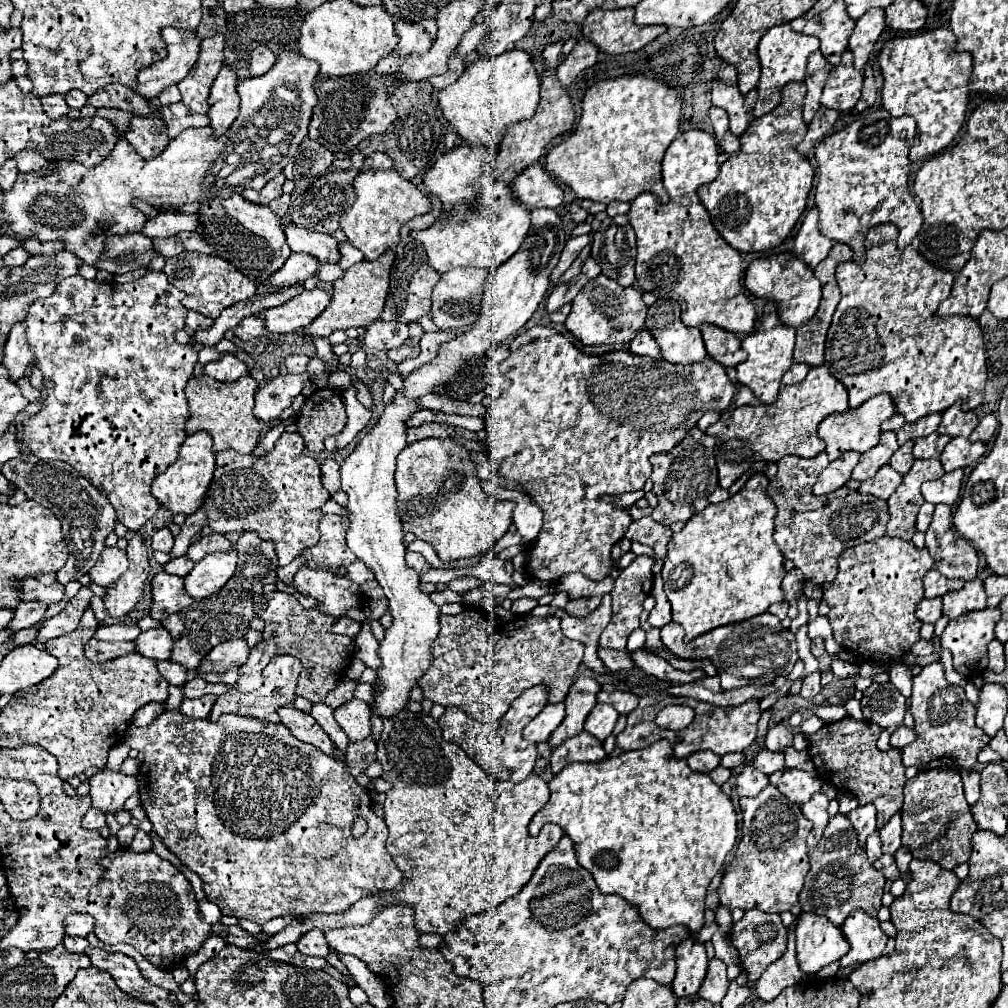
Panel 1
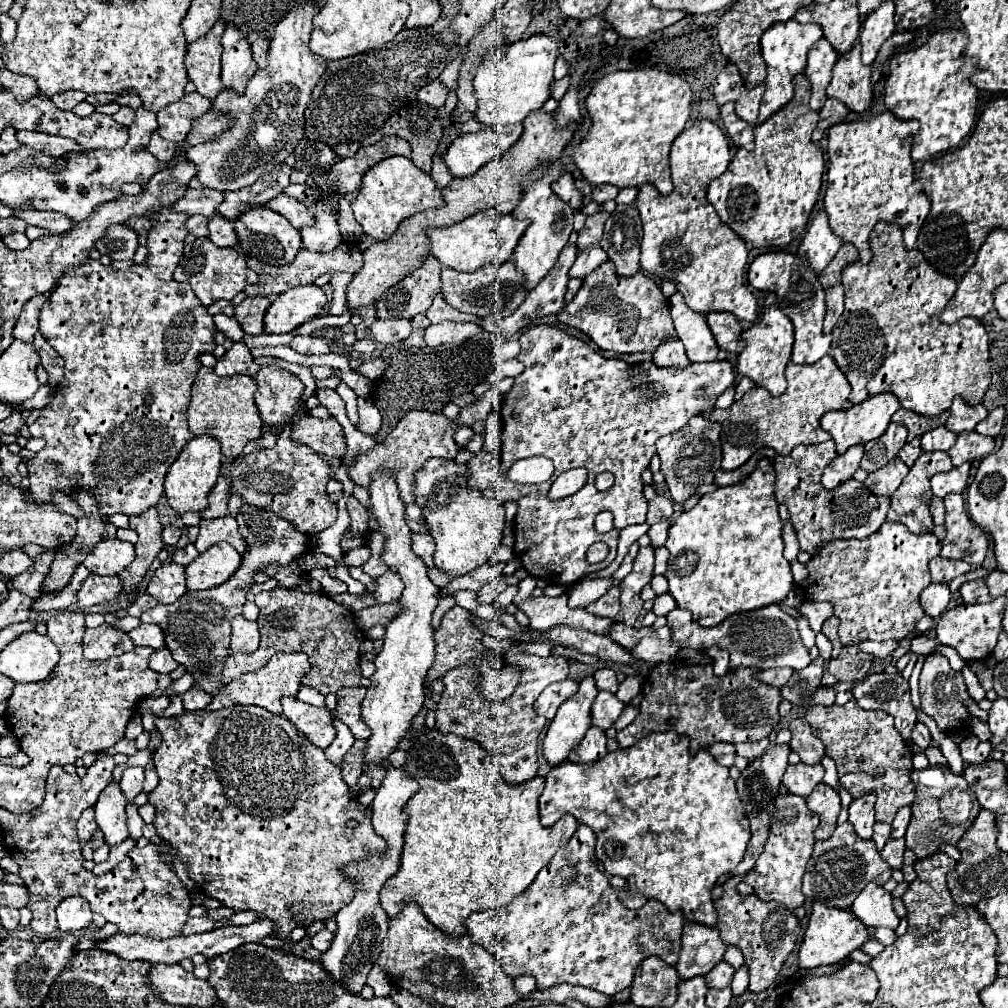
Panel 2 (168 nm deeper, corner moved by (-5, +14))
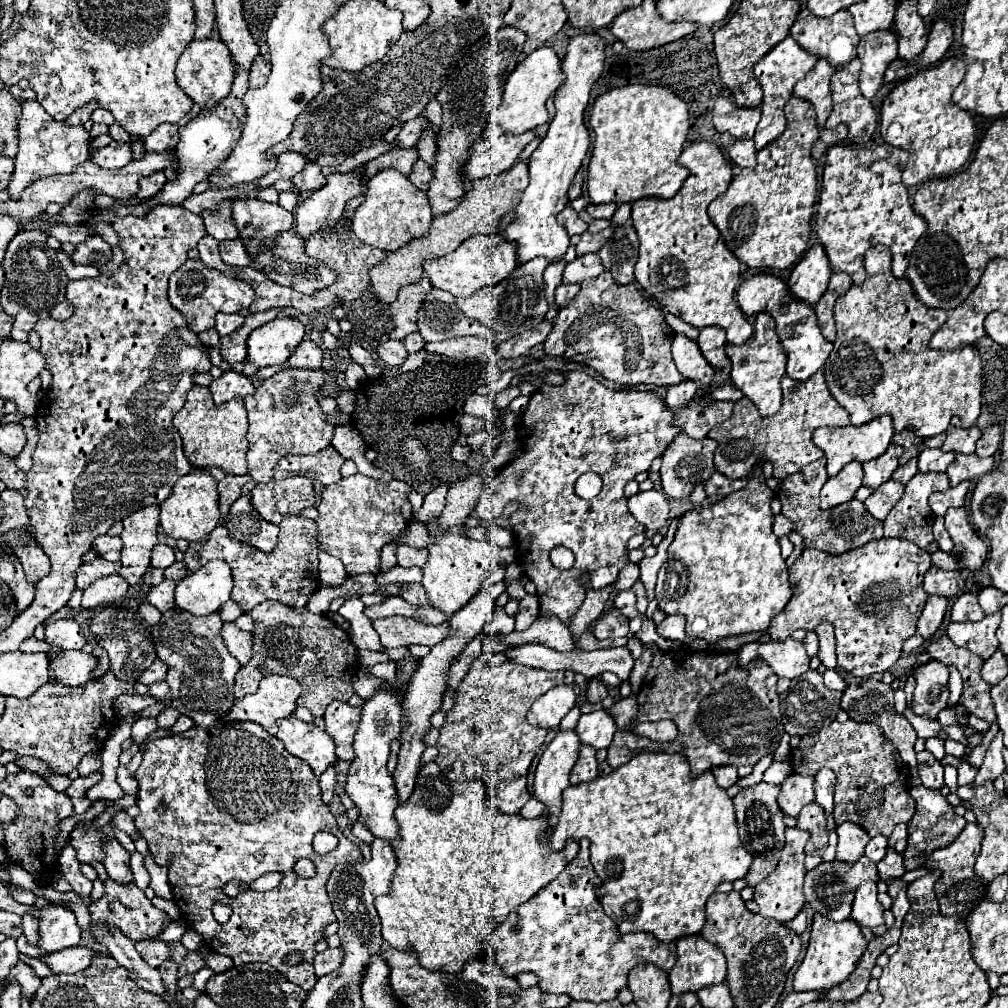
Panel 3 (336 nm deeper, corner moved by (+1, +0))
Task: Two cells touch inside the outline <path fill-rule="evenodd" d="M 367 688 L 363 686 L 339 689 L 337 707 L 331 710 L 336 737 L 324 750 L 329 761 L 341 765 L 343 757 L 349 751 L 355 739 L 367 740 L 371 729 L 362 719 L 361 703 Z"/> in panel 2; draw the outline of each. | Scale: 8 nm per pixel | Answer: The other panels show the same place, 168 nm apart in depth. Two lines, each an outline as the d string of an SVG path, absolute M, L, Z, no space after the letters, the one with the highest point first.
M363 686L339 689L337 696L337 707L339 717L347 728L353 733L355 739L367 740L370 738L371 729L362 719L361 703L366 696L367 688Z
M331 710L333 724L336 731L336 737L330 746L324 750L324 754L329 761L337 765L341 765L343 757L349 751L355 741L353 733L347 728L346 723L343 723L339 717L338 710Z

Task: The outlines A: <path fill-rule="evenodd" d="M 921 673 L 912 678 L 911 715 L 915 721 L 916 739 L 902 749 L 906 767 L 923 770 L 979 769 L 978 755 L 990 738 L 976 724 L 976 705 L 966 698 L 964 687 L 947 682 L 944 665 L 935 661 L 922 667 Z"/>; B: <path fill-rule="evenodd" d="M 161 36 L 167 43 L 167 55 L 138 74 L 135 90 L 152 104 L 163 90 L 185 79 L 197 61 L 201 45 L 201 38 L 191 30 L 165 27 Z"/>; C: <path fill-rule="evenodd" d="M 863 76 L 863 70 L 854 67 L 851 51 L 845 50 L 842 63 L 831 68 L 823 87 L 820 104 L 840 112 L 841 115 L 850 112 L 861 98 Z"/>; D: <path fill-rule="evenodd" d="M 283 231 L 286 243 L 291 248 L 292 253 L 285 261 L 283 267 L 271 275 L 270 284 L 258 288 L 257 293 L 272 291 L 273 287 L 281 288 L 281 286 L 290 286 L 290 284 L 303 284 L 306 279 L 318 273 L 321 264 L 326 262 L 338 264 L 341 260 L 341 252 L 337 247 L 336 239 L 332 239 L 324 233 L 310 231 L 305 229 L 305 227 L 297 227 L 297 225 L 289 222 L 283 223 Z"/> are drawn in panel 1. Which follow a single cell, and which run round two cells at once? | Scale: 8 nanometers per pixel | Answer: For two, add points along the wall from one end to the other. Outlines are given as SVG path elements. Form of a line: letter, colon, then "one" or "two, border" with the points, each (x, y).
A: one
B: one
C: one
D: two, border (292, 252), (307, 252), (312, 254), (321, 263)

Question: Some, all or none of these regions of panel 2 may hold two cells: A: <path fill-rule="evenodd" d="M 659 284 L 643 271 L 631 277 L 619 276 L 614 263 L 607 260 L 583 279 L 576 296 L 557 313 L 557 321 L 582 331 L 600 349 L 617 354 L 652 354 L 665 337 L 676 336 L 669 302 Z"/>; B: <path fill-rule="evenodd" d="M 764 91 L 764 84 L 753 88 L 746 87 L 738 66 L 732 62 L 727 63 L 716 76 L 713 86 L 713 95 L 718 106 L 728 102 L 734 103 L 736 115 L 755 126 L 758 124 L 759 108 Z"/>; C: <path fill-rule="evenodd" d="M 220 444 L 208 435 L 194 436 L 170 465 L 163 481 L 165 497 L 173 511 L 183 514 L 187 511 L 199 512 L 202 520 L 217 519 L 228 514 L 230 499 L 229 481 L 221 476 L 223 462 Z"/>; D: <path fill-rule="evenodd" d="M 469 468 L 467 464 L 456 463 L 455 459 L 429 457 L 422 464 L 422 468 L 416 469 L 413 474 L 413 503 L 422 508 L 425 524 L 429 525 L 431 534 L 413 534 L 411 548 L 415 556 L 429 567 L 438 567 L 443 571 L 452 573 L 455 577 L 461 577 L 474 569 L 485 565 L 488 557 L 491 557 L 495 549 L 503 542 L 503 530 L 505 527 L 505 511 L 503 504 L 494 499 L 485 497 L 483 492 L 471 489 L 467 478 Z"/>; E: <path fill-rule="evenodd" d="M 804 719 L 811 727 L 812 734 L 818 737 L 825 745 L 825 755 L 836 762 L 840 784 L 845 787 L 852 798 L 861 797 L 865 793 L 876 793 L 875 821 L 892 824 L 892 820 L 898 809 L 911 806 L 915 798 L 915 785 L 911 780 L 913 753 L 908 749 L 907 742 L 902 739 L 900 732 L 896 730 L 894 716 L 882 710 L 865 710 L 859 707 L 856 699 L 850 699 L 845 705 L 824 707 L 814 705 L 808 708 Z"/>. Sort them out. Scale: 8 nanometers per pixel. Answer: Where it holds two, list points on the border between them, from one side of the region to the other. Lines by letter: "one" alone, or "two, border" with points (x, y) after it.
A: one
B: one
C: two, border (220, 476), (206, 496), (205, 507), (198, 511)
D: two, border (431, 533), (434, 541), (433, 563), (435, 565)
E: one

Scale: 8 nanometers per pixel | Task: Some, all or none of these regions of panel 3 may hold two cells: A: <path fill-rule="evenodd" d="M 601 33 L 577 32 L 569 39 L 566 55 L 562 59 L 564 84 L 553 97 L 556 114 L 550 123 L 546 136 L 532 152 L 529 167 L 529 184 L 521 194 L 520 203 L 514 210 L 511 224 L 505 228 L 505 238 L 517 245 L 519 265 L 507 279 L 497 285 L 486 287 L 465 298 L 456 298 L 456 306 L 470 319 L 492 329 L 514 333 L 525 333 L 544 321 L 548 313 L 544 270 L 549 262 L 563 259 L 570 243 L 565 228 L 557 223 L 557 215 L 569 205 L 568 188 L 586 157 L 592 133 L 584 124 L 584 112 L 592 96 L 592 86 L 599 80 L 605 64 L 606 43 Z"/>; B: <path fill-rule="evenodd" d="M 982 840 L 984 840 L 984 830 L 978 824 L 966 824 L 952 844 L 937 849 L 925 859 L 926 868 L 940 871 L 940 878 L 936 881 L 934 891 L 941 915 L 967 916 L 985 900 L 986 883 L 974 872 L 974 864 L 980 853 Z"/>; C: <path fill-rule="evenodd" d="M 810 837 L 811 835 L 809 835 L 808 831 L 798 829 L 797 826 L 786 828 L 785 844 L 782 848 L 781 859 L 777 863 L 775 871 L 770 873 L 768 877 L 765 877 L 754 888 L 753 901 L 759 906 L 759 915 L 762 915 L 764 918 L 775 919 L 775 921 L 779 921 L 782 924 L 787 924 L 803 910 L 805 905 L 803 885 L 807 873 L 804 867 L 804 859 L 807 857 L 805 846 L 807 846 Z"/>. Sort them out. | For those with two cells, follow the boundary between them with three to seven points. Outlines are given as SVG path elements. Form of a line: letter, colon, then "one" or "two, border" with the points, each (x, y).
A: two, border (549, 261), (545, 257), (534, 257), (519, 264)
B: one
C: one

